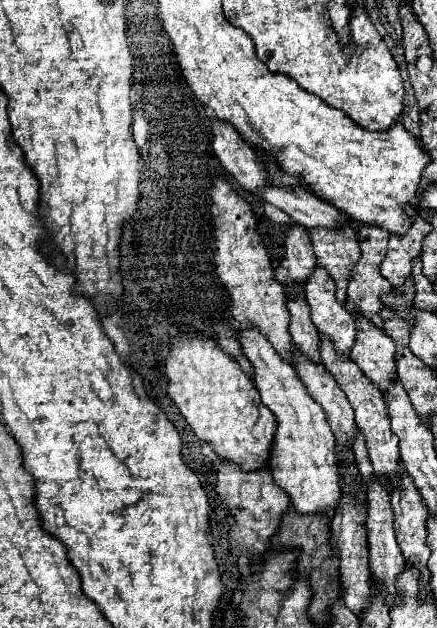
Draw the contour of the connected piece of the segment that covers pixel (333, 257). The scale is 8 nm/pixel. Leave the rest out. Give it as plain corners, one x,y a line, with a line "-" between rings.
325,228
311,232
311,242
317,256
317,266
325,268
335,280
337,300
345,304
353,268
361,258
359,242
353,240
353,236
337,236
337,232
325,232

